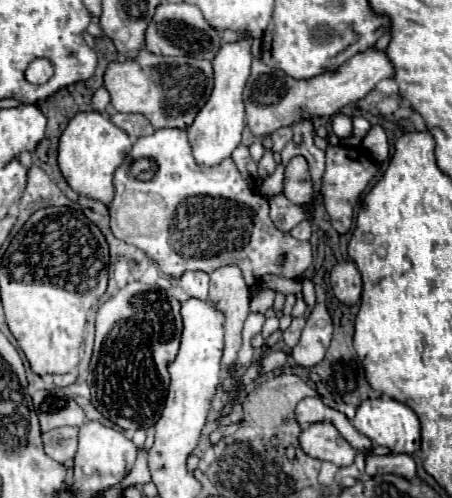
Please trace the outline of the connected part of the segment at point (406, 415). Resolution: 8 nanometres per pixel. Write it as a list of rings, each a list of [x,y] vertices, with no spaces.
[[[382,396],[382,398],[376,398],[376,400],[364,400],[358,406],[358,412],[356,412],[352,424],[358,428],[358,432],[368,436],[374,444],[386,446],[394,454],[398,454],[398,452],[414,454],[420,448],[420,422],[418,422],[418,416],[414,414],[414,410],[410,406],[406,406],[406,404],[402,404],[394,398]]]

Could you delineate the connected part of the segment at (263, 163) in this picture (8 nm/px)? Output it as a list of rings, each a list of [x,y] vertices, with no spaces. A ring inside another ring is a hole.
[[[266,150],[264,156],[262,156],[262,160],[258,162],[258,176],[260,178],[266,178],[268,174],[274,172],[274,168],[276,168],[276,162],[272,158],[272,150]]]

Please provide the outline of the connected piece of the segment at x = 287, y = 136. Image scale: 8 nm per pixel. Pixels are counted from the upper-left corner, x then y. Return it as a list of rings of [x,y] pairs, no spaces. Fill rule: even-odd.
[[[288,126],[278,128],[276,132],[272,132],[272,134],[270,134],[270,138],[272,138],[272,142],[274,142],[272,150],[274,150],[274,152],[280,152],[280,150],[282,150],[290,140],[292,140],[292,130],[290,130]]]

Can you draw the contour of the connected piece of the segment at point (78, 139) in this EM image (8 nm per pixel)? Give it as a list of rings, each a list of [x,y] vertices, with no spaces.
[[[78,112],[60,136],[58,166],[68,182],[68,186],[88,198],[110,204],[114,198],[114,172],[124,162],[132,148],[130,136],[114,126],[114,122],[102,112]]]

